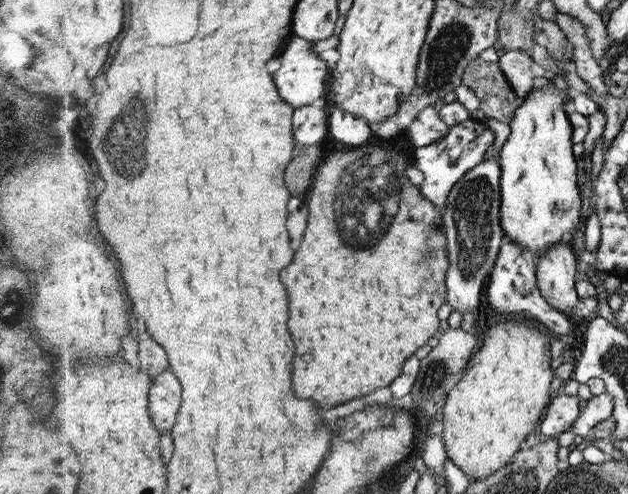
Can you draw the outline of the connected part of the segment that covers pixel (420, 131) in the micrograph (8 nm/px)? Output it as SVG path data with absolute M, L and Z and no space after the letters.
M436 105L424 107L417 114L415 121L405 129L410 141L417 147L427 147L431 143L445 138L450 131L450 126L440 118L439 108Z

